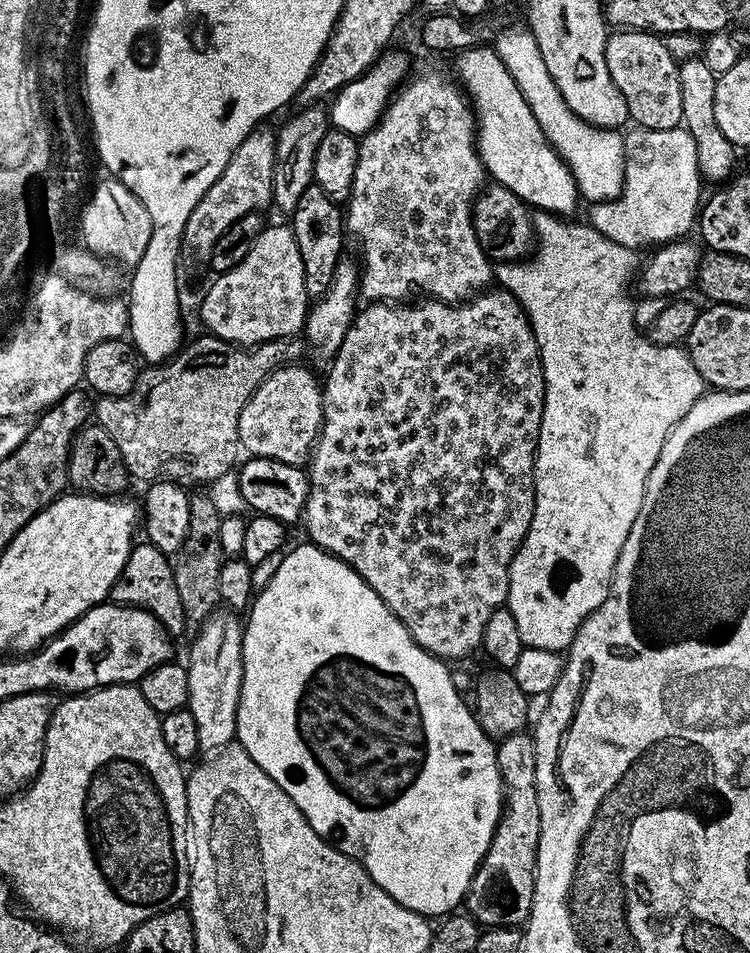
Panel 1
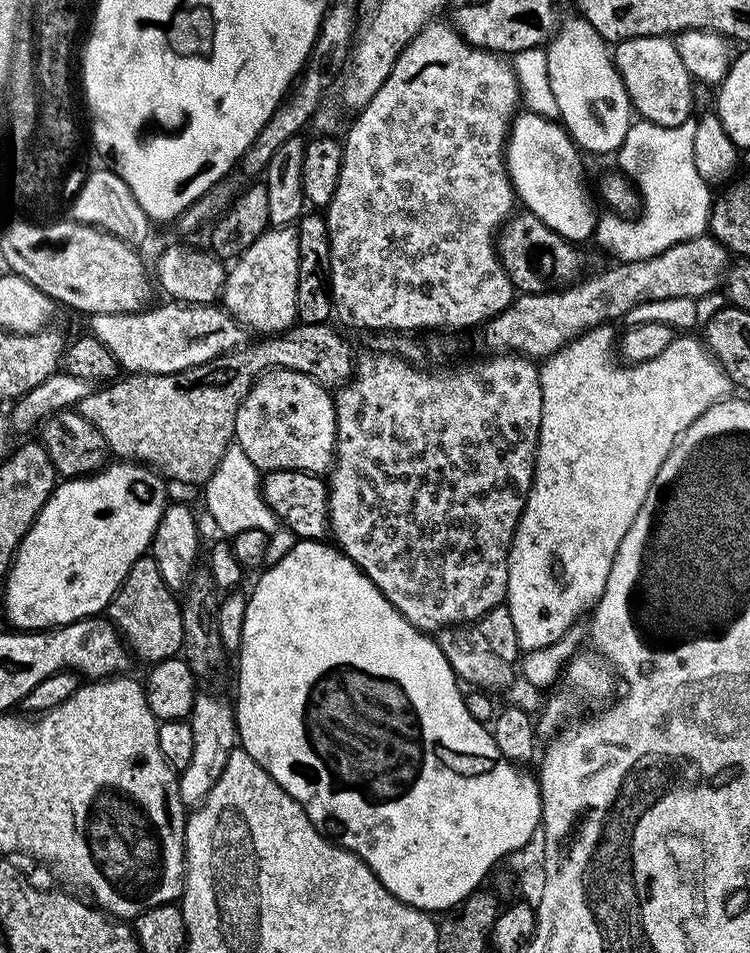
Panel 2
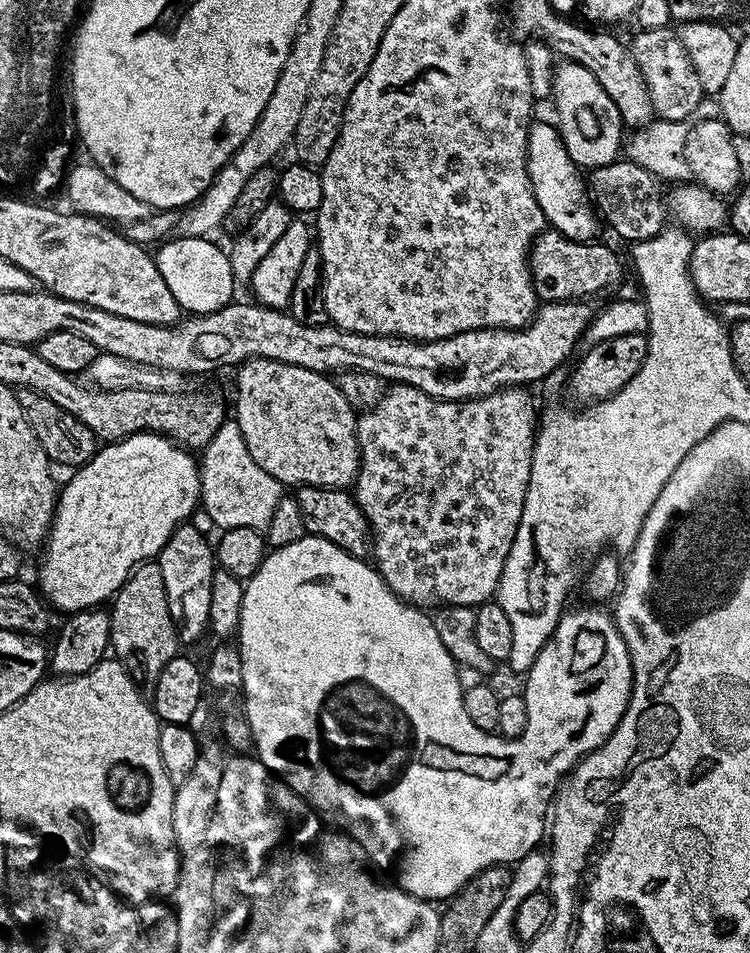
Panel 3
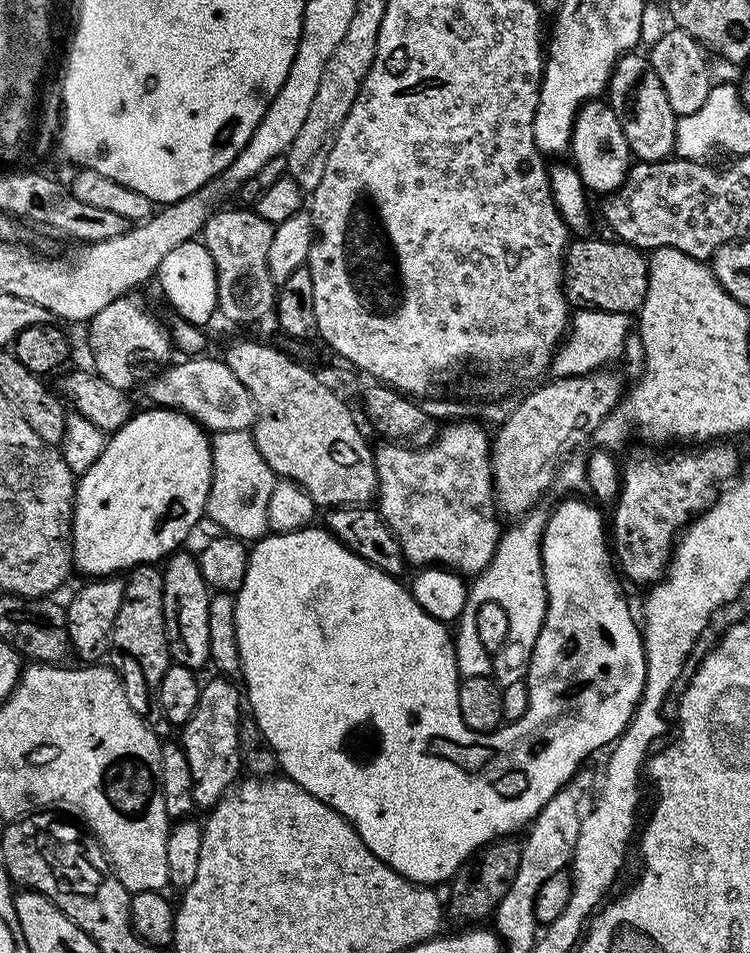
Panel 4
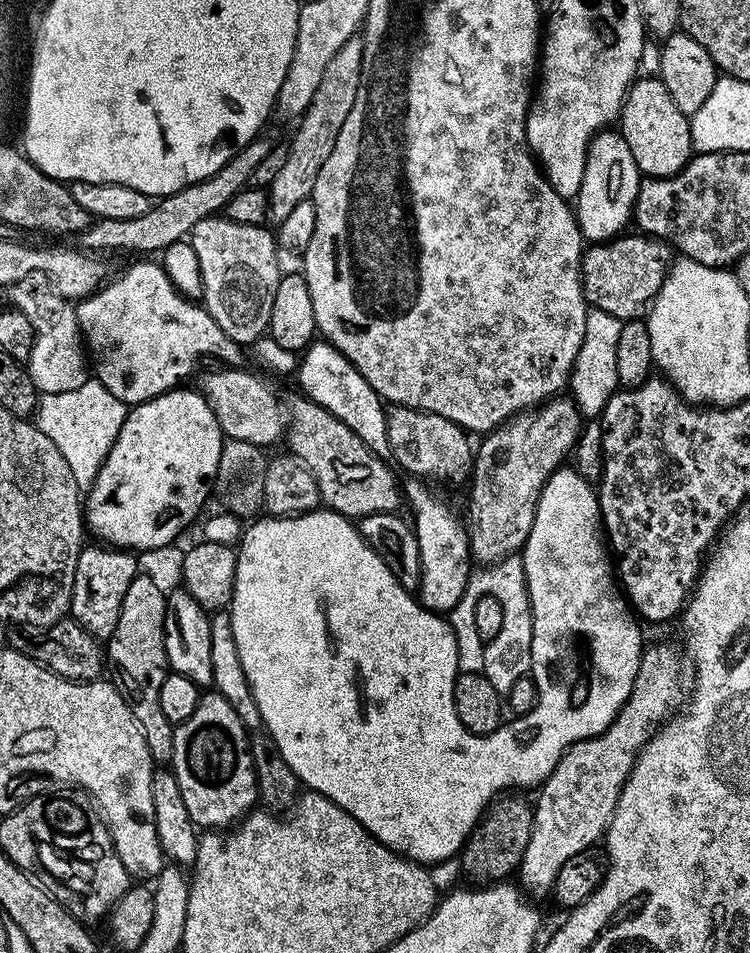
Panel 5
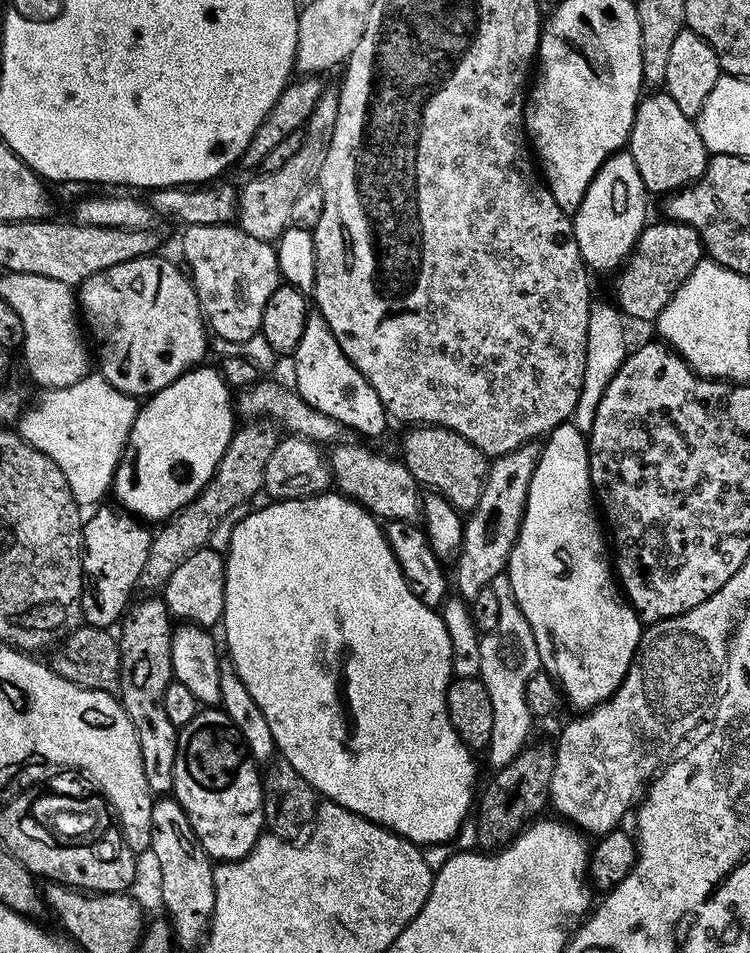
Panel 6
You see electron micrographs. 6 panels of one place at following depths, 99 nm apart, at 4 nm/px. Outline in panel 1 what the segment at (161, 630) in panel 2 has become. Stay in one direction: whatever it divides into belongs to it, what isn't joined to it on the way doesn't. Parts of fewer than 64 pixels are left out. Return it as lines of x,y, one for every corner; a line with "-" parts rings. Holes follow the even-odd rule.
147,542
137,543
126,558
126,566
122,566
122,574
118,574
114,582
110,600
113,604
125,604
127,608
141,608
154,614
169,636
179,638
185,635
184,614
181,595
174,582
172,563
169,553
158,550
158,546

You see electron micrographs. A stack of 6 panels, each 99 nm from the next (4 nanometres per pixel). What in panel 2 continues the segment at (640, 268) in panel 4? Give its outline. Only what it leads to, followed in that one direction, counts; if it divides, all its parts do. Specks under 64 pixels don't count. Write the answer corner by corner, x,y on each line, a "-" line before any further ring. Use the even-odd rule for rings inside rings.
527,210
517,211
509,216
496,237
498,258
513,289
520,294
551,292
561,286
571,285
581,275
580,252
576,248
579,247
573,241
550,230
550,226
542,222
542,218

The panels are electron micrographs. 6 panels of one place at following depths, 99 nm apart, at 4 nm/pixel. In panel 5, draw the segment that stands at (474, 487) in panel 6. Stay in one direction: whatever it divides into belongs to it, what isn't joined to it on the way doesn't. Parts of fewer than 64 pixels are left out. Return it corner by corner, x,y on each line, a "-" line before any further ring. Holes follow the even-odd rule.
401,404
389,407
386,415
388,417
388,441
392,451
391,459
397,460
405,473
413,477
429,478
433,476
436,480
449,480
452,484
460,484
469,479
474,467
474,444
471,444
469,433
459,428
450,418
442,418
442,414
423,412
417,408
407,408

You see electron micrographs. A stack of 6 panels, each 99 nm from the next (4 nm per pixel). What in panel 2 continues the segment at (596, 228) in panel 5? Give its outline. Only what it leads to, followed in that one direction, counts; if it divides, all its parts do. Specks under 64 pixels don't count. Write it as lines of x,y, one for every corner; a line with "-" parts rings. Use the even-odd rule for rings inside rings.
572,14
568,21
557,27
556,35
546,45
548,54
548,73
550,74
550,90
554,90
554,99
560,111
558,120
568,130
569,136
577,148
588,152
610,152
616,154
622,146
624,137
634,121
634,109
626,86
616,69
616,61
609,45
579,14

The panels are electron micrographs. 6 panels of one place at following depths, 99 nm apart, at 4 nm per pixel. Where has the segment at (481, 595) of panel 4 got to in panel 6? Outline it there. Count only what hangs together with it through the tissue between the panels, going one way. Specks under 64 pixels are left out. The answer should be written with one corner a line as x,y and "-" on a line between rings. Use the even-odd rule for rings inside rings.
507,575
494,578
494,594
498,594
498,626
480,641
479,679
484,681
490,694
490,706
494,706
494,730
486,755
499,770
512,761
529,743
528,731
532,728
534,717
530,706
526,706
526,682
535,672
541,671
538,646
534,642
534,630
526,622
526,614
518,606
512,593
512,582

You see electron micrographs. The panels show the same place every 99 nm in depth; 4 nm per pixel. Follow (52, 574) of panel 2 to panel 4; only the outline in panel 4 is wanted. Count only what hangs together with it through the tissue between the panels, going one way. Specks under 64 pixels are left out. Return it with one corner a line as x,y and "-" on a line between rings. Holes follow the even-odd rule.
148,406
145,412
137,411
132,419
128,420
121,428
107,437
104,449
98,458
85,472
79,473
76,486
76,501
72,511
72,562
77,573
81,572
84,578
103,578
127,573
129,570
141,565
155,565
172,555
181,547
180,544
192,532
192,527
205,515
207,494
212,478
212,450
209,444
210,436
201,428
192,417
185,412
177,412
170,408

